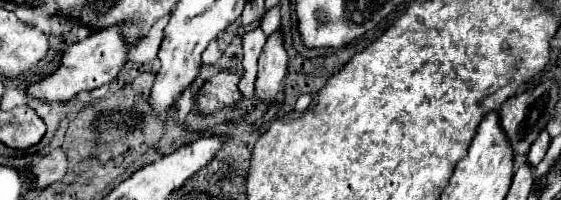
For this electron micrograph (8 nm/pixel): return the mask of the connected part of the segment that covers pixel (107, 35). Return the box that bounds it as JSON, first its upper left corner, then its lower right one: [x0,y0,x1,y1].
[28,26,134,102]

